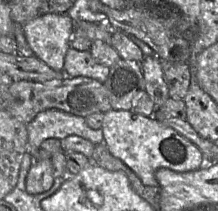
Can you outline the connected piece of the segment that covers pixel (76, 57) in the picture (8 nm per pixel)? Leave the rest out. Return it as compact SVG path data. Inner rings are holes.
M69 47L64 60L63 72L67 77L89 77L104 83L110 68L95 61L89 50L78 51Z

